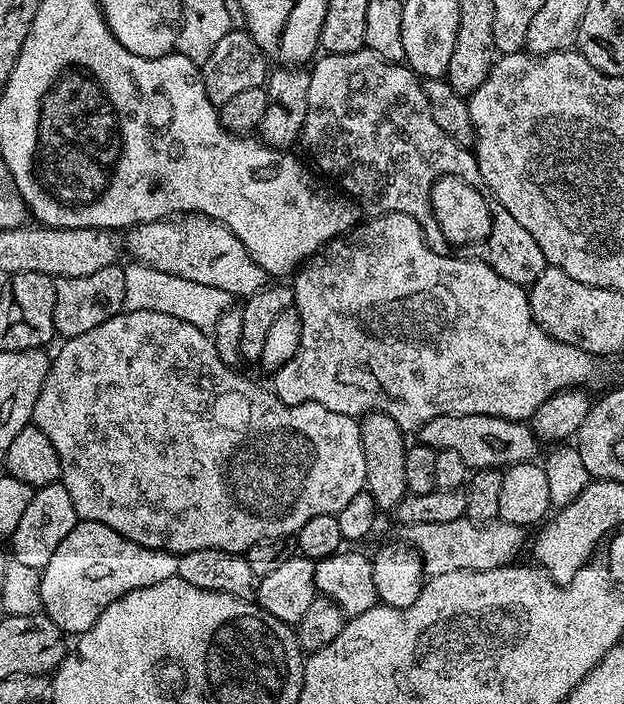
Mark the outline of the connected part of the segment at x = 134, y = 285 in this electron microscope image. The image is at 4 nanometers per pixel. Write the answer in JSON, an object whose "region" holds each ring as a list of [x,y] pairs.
{"region":[[[132,262],[129,265],[124,268],[126,312],[154,310],[158,314],[170,314],[174,318],[182,318],[190,322],[190,326],[198,326],[203,332],[211,333],[218,318],[222,318],[222,314],[233,307],[233,297],[229,296],[226,290],[218,290],[215,286],[202,286],[202,282],[190,282],[190,278],[178,278],[174,274],[154,270],[139,262]]]}

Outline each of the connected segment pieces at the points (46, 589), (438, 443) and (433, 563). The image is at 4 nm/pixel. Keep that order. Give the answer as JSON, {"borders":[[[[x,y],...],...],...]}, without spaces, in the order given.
{"borders":[[[[80,520],[62,538],[58,550],[54,550],[50,562],[40,572],[41,609],[64,633],[85,632],[98,622],[98,614],[110,602],[122,598],[122,594],[174,578],[179,561],[177,553],[130,542],[130,538],[118,534],[118,530],[110,530],[110,526],[102,526],[102,522]]],[[[462,414],[461,416],[439,416],[418,429],[419,443],[436,449],[455,450],[466,462],[469,470],[494,468],[507,470],[516,464],[526,464],[537,459],[542,448],[536,433],[523,420],[507,420],[486,414]]],[[[462,519],[454,522],[426,522],[422,526],[404,528],[403,543],[416,549],[420,561],[424,563],[424,571],[428,576],[437,576],[456,570],[494,570],[507,568],[520,551],[525,551],[525,529],[517,524],[493,522],[491,524],[475,524],[473,520]]]]}

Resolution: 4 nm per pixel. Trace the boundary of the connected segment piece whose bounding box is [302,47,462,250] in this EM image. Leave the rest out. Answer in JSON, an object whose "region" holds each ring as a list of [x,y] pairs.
{"region":[[[362,47],[350,54],[330,52],[321,55],[311,65],[308,89],[310,95],[306,101],[302,145],[309,158],[343,195],[356,201],[361,213],[372,218],[384,216],[387,212],[410,214],[410,218],[420,224],[429,245],[437,250],[443,249],[446,243],[438,219],[432,213],[431,188],[446,174],[444,156],[461,155],[462,149],[442,134],[434,123],[421,77],[403,63],[391,64]]]}

